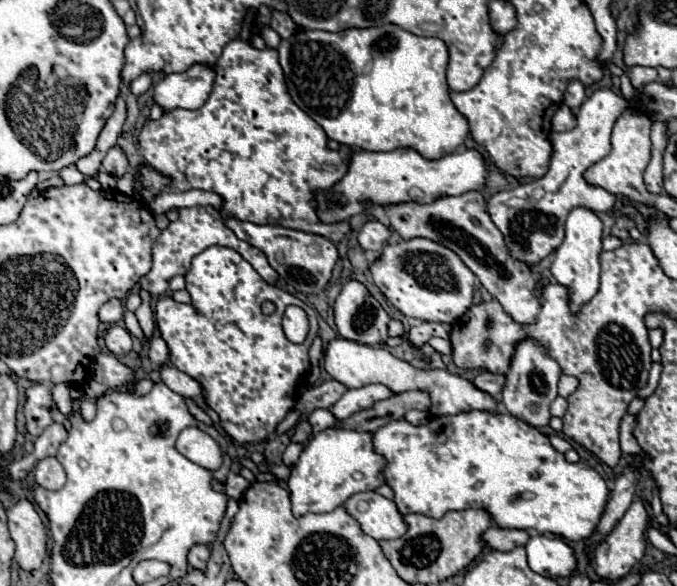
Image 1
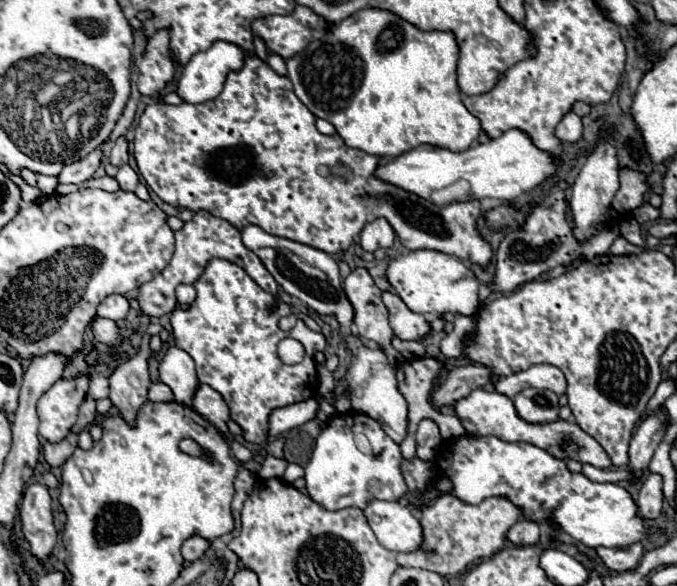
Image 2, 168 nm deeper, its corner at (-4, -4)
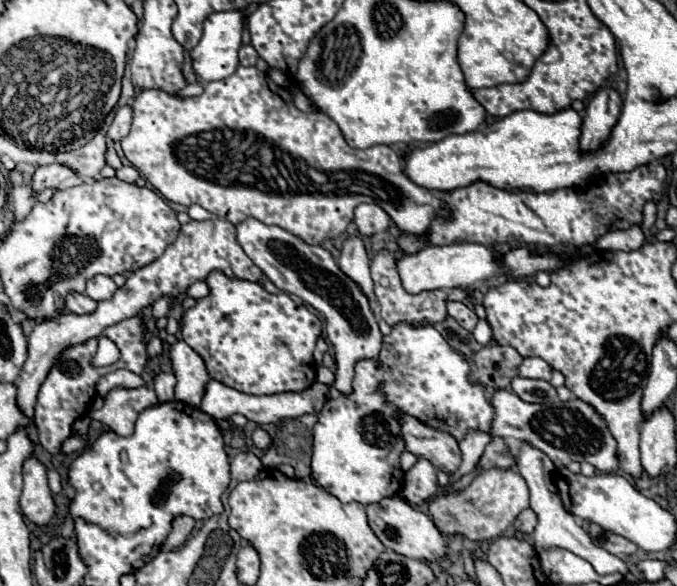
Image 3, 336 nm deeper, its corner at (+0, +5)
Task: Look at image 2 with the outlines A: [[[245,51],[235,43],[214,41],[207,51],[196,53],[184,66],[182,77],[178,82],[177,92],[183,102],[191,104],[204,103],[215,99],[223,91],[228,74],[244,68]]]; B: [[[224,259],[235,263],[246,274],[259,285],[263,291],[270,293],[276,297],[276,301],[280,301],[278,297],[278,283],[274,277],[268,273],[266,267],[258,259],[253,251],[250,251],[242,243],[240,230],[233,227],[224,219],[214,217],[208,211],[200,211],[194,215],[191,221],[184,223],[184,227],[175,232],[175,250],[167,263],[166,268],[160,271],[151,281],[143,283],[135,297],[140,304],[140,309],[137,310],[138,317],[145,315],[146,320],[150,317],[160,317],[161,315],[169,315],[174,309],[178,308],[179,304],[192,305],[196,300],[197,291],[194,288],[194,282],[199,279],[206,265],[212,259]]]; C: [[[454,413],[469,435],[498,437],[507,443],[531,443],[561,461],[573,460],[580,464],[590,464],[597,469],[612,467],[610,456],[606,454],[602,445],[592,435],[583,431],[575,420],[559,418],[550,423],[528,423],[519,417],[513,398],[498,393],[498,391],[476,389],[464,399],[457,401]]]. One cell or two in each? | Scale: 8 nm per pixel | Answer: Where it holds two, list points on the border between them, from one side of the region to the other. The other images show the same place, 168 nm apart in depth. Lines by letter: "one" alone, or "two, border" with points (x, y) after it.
A: one
B: two, border (192, 285), (182, 283), (175, 290), (178, 304)
C: one

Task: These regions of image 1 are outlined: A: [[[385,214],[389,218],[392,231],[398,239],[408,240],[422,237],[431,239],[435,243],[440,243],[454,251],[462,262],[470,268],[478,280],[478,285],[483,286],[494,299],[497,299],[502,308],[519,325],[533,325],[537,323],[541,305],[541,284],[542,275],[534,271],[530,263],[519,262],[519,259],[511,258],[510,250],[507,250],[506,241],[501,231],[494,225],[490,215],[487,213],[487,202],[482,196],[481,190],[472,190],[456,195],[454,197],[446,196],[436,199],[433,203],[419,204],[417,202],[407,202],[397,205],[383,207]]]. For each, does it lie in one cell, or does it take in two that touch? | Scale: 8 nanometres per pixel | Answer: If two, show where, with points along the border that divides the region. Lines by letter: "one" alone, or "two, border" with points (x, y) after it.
A: one

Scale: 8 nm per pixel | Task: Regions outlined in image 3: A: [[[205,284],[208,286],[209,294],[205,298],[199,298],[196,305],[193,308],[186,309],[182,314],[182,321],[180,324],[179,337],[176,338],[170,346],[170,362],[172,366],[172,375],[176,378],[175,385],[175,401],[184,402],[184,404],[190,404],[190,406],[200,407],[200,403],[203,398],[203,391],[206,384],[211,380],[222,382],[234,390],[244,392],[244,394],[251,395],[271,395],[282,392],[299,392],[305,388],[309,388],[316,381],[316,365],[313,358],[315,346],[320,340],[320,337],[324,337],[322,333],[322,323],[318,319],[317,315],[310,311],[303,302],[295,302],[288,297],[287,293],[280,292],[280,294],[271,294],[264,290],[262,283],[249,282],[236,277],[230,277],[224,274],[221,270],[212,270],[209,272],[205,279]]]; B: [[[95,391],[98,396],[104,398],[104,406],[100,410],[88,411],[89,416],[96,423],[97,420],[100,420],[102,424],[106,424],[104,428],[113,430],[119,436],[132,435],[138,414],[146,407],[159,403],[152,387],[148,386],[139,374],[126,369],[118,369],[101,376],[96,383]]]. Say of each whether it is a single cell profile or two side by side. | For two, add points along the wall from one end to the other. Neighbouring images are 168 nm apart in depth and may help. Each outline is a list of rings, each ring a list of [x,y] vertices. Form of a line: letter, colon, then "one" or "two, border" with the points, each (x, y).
A: two, border (179, 336), (201, 359), (207, 374), (211, 378)
B: two, border (144, 383), (134, 387), (114, 386), (102, 396)

